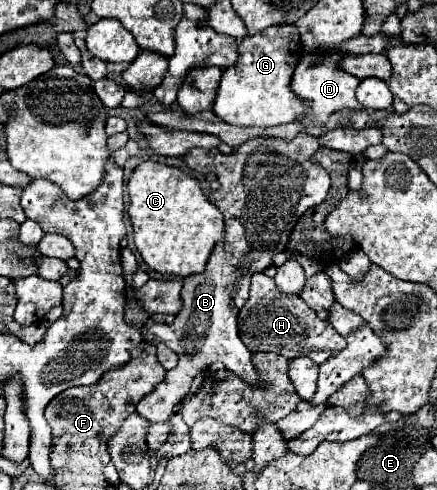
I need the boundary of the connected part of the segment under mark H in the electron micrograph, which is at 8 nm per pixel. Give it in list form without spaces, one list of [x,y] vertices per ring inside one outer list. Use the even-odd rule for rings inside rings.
[[[255,272],[251,276],[251,292],[239,310],[239,338],[251,352],[275,352],[285,358],[309,356],[315,364],[339,354],[347,344],[329,322],[323,322],[299,296],[287,296],[277,290],[273,278]],[[263,286],[263,298],[261,298]]]

